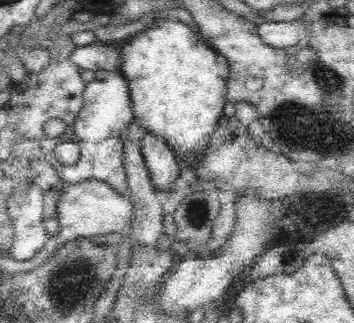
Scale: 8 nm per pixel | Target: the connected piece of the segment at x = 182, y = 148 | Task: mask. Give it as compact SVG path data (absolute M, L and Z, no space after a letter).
M154 21L144 31L132 37L133 40L122 49L122 61L118 72L127 79L134 119L148 132L139 142L142 144L151 182L157 191L173 192L171 188L180 174L175 152L181 158L183 168L193 168L196 160L209 148L212 132L218 120L224 116L223 110L228 104L228 62L198 34L196 29L181 21Z

